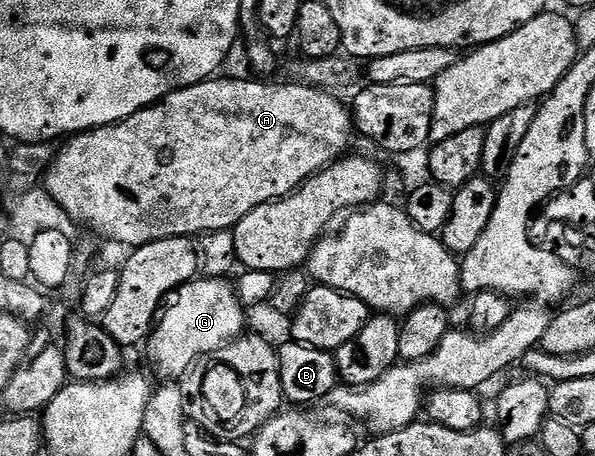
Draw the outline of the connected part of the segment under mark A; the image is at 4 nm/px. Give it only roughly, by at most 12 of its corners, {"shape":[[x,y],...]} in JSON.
{"shape":[[211,78],[57,149],[139,248],[233,229],[347,155],[337,95]]}

